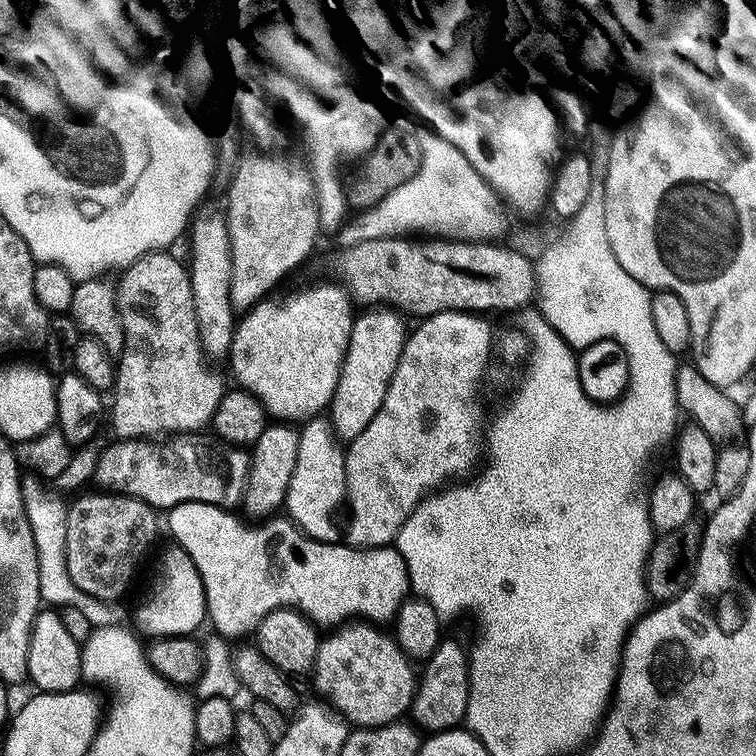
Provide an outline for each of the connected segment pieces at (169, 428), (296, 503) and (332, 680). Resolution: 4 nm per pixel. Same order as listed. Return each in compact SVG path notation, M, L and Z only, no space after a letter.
M161 250L139 256L119 273L120 281L114 284L118 314L124 327L124 349L118 357L114 385L116 397L112 400L112 428L120 440L199 433L204 430L200 428L207 429L211 425L214 410L226 391L226 384L211 368L213 365L206 359L196 333L196 315L192 312L194 298L185 261L172 254L171 251Z
M324 418L303 421L298 438L298 458L294 461L294 474L282 505L287 519L291 520L304 535L311 540L321 540L327 544L337 543L342 536L342 524L336 521L336 511L342 508L346 497L345 449L337 440L331 423Z
M349 622L323 637L316 651L316 661L310 673L310 680L316 683L316 692L321 701L327 702L349 725L357 728L373 728L386 726L390 722L401 719L412 706L418 679L417 669L413 661L403 652L395 635L379 632L372 622Z

